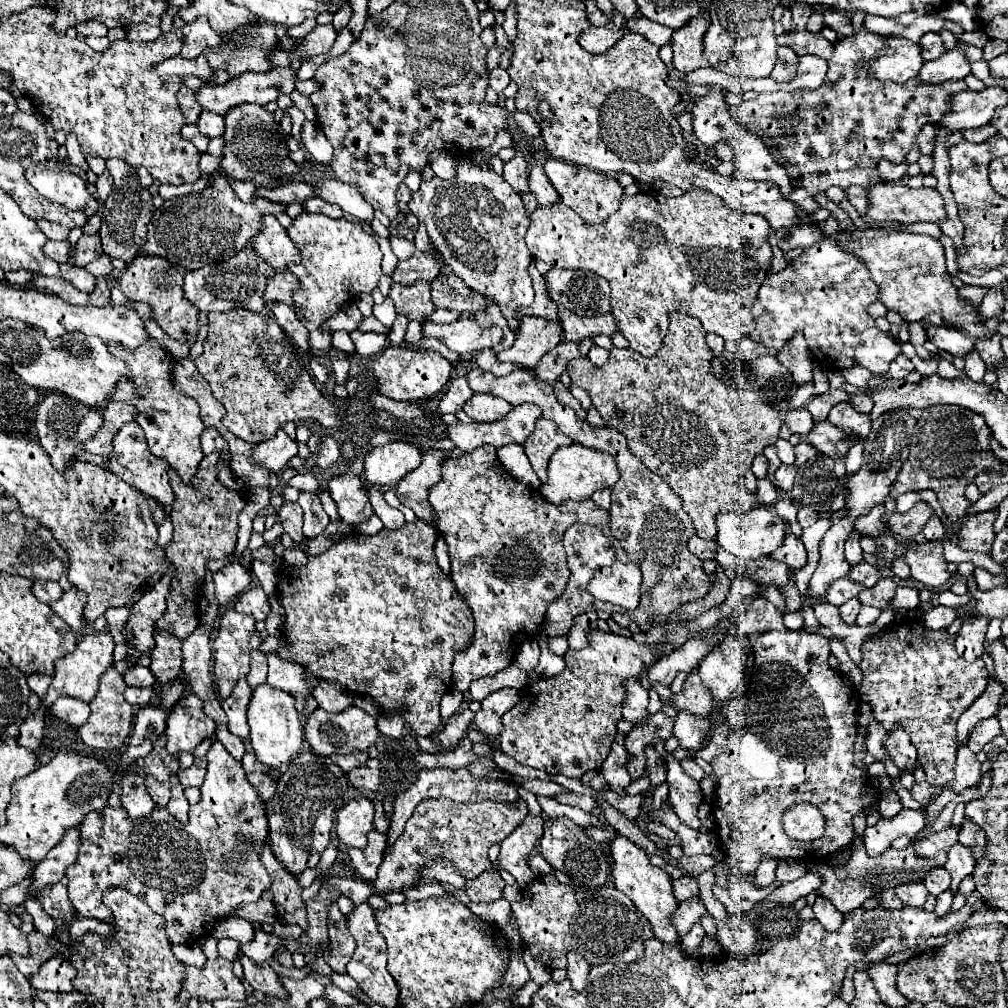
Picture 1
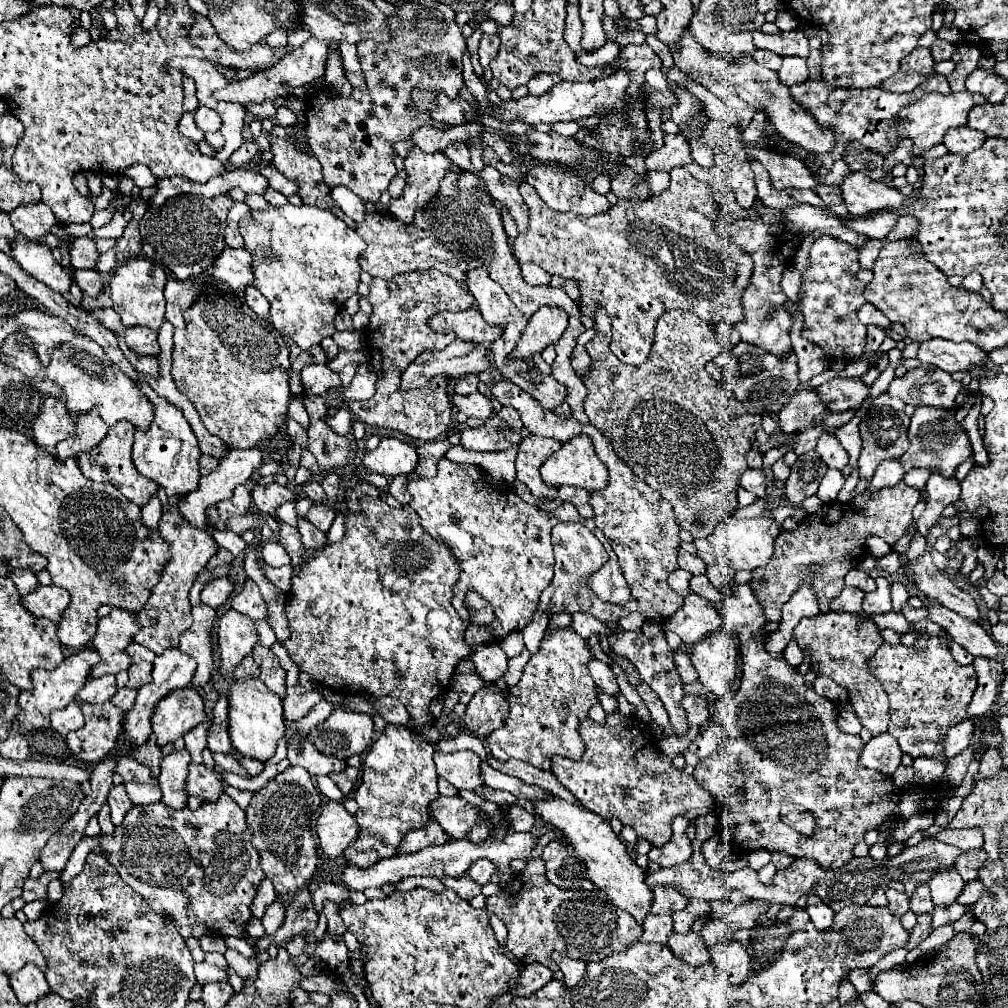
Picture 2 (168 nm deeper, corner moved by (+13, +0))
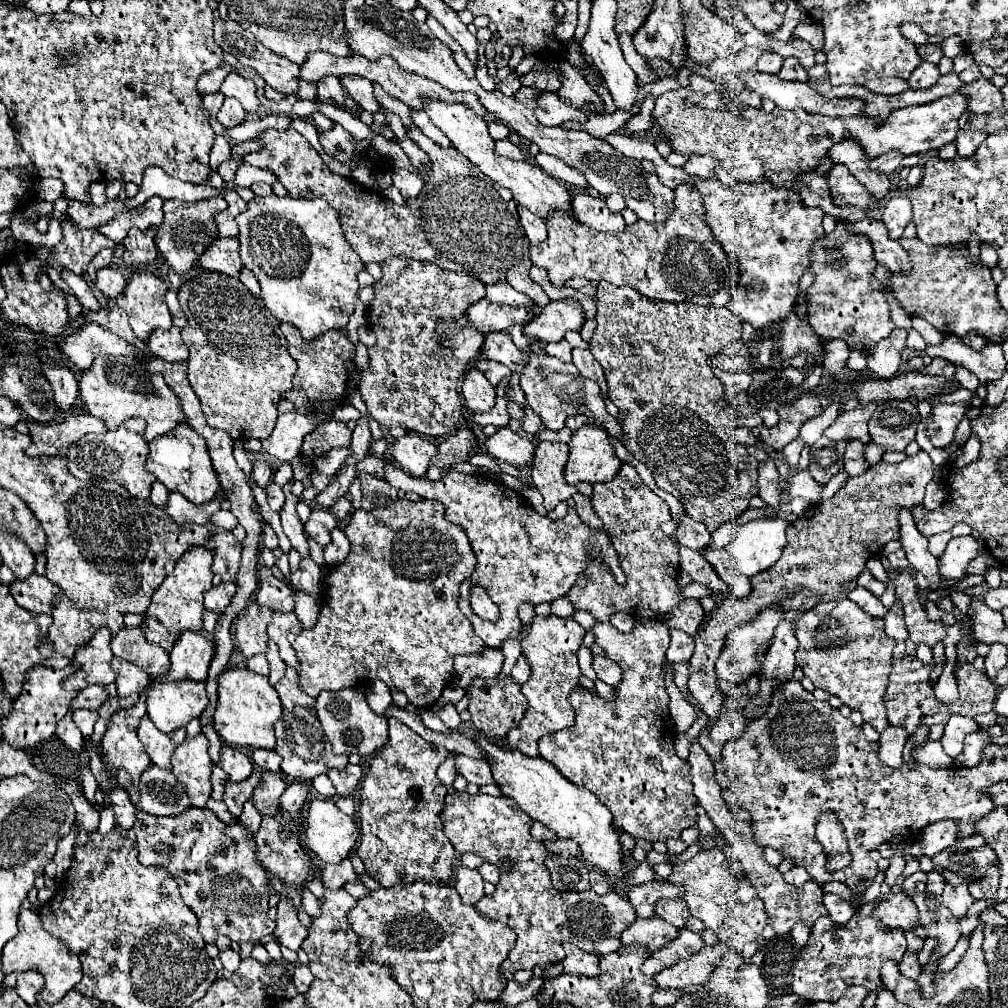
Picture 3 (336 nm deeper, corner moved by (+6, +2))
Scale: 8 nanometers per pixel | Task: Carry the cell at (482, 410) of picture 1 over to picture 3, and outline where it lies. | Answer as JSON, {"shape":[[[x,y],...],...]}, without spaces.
{"shape":[[[477,368],[469,370],[463,376],[463,386],[461,386],[463,398],[467,406],[473,412],[487,412],[495,406],[495,386],[485,378],[485,374]]]}

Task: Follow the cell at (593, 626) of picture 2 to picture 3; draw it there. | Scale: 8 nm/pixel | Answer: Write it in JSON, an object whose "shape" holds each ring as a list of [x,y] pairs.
{"shape":[[[637,618],[635,628],[627,634],[619,632],[611,622],[597,622],[593,626],[595,642],[615,660],[623,670],[621,684],[615,686],[613,700],[601,698],[596,691],[583,686],[573,690],[569,704],[575,710],[575,724],[557,732],[543,736],[539,740],[539,756],[551,762],[567,780],[575,786],[583,786],[597,796],[613,814],[613,826],[629,836],[647,842],[665,842],[669,838],[679,838],[681,830],[689,828],[697,820],[695,796],[693,796],[689,764],[675,754],[673,740],[677,732],[669,716],[669,696],[663,684],[663,662],[669,648],[669,628],[661,620]]]}

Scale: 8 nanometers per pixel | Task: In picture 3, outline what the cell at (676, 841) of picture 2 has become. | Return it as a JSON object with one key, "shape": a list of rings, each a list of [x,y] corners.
{"shape":[[[711,848],[711,852],[699,852],[687,864],[675,866],[667,882],[683,888],[681,898],[687,902],[691,916],[703,920],[705,926],[719,936],[719,940],[729,944],[743,958],[743,962],[751,962],[751,956],[757,952],[761,930],[767,926],[765,908],[759,898],[753,898],[747,904],[739,904],[737,896],[731,894],[731,882],[737,880],[729,870],[729,860],[723,858],[723,850]]]}

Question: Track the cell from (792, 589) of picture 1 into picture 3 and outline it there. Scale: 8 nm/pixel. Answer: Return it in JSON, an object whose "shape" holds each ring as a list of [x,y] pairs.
{"shape":[[[923,450],[915,456],[907,456],[899,464],[879,462],[869,468],[869,472],[849,478],[835,496],[813,504],[787,526],[787,544],[781,560],[773,564],[773,568],[761,572],[761,576],[751,578],[751,594],[745,600],[729,596],[719,602],[709,614],[709,620],[695,634],[695,652],[689,660],[689,690],[709,718],[717,718],[723,706],[723,694],[715,676],[715,660],[727,634],[735,626],[753,620],[761,606],[783,604],[789,612],[797,610],[811,596],[819,596],[819,602],[829,600],[829,596],[843,596],[843,584],[855,580],[863,572],[867,558],[875,556],[875,550],[881,550],[887,542],[899,540],[897,512],[923,502],[925,486],[933,480],[933,472],[935,464]]]}

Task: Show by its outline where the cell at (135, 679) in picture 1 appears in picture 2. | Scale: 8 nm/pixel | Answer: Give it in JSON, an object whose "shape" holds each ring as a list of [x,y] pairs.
{"shape":[[[106,674],[102,678],[90,678],[84,688],[78,692],[78,702],[106,702],[110,700],[114,694],[118,692],[116,688],[116,676],[114,674]]]}

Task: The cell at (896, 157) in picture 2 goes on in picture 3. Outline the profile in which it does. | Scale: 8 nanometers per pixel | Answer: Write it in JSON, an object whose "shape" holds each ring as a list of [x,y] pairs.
{"shape":[[[889,152],[889,154],[879,156],[877,160],[873,160],[873,162],[871,162],[871,168],[873,168],[873,170],[881,170],[881,172],[885,172],[885,174],[891,174],[891,172],[895,172],[897,168],[901,168],[901,160],[903,160],[903,156],[901,156],[899,152]]]}

